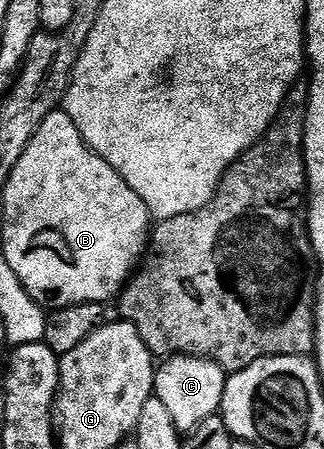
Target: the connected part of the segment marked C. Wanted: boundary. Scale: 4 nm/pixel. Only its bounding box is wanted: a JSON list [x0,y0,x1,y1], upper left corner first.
[153,356,227,432]

